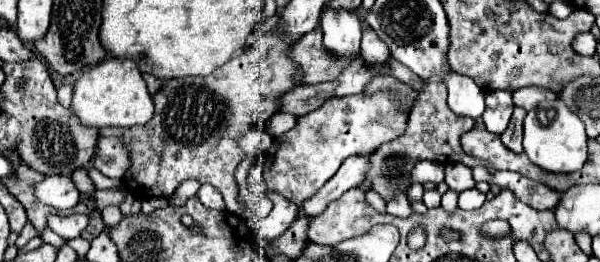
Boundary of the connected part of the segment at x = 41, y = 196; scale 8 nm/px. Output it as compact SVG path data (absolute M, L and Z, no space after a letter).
M50 175L36 185L36 197L44 205L62 211L74 207L80 201L80 191L76 189L70 175Z

